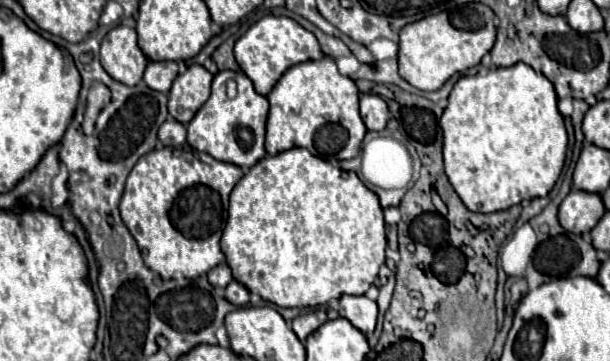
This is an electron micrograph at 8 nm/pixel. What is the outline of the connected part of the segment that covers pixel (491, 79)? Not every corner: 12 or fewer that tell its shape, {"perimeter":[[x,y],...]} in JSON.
{"perimeter":[[525,63],[461,77],[439,125],[469,211],[547,197],[567,141]]}

